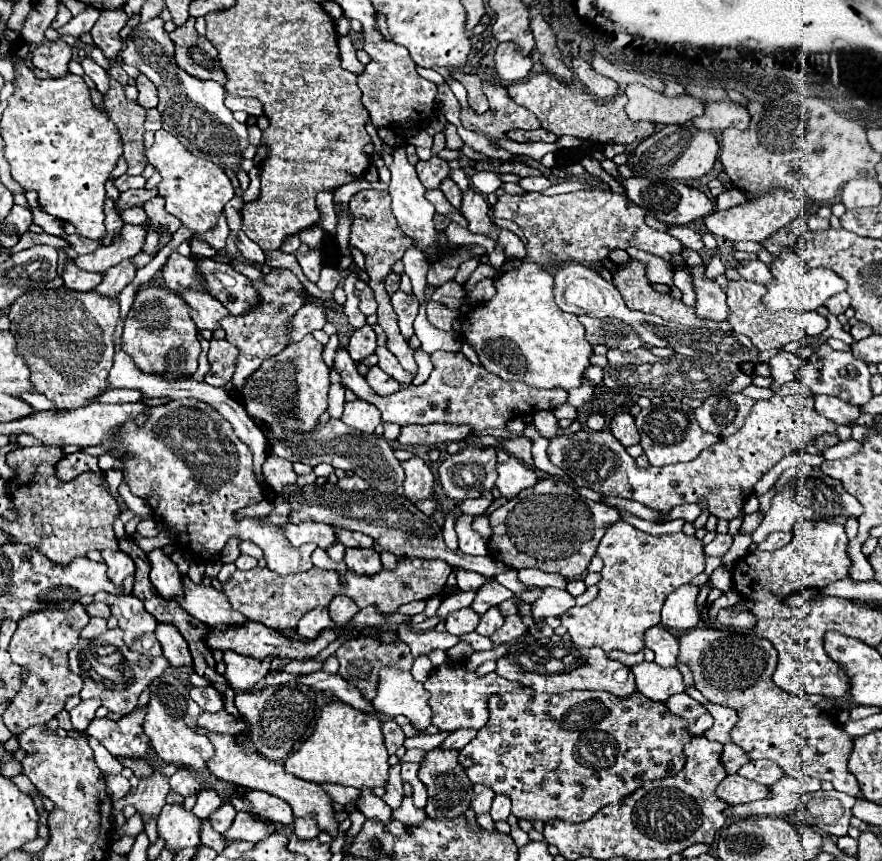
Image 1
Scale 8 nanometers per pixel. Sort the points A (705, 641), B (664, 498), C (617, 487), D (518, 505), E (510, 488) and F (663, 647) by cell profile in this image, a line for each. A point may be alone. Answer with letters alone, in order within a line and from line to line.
A
B C
D
E
F

